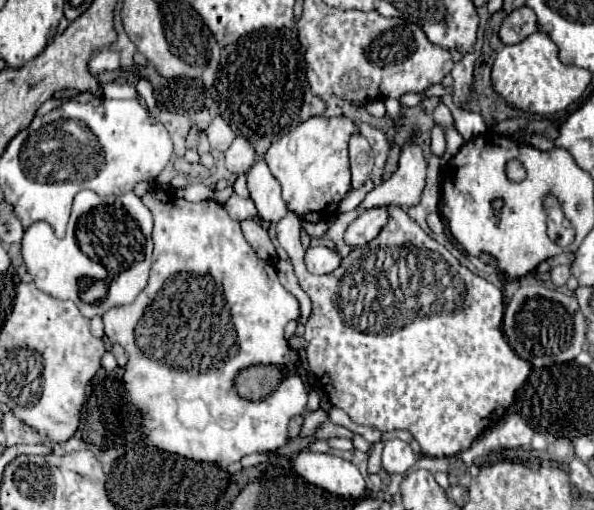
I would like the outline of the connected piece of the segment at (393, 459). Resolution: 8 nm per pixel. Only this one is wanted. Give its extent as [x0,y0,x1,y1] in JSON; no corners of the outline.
[382,439,416,475]

